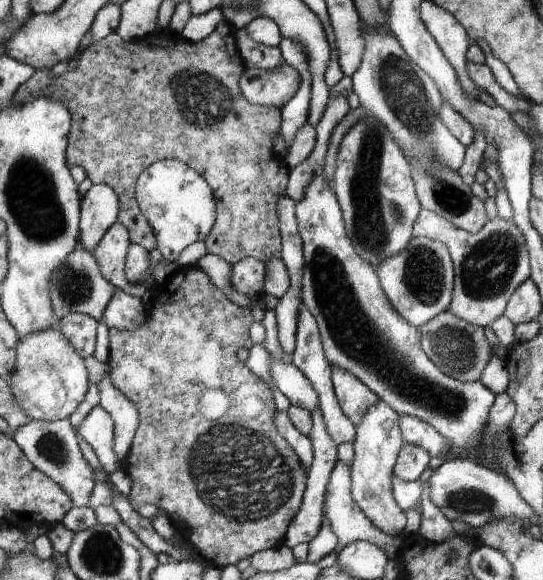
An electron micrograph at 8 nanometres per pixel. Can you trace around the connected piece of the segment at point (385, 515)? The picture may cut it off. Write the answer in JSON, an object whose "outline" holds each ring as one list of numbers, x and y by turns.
{"outline":[[378,400,362,416,357,426,353,449,354,462,351,466,351,493,360,510,378,530,391,537,397,537,406,527,406,515,398,506,392,494,392,476,398,454,404,446,399,428,399,414,396,414,384,400]]}

